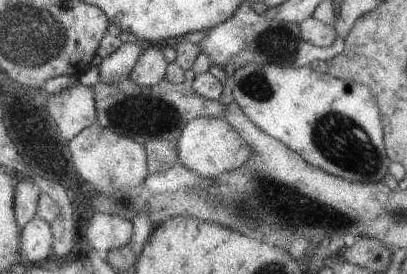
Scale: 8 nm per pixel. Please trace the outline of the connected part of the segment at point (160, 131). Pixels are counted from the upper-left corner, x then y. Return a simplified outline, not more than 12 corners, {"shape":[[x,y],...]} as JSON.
{"shape":[[130,78],[91,86],[98,124],[144,146],[189,120],[223,118],[181,83]]}

